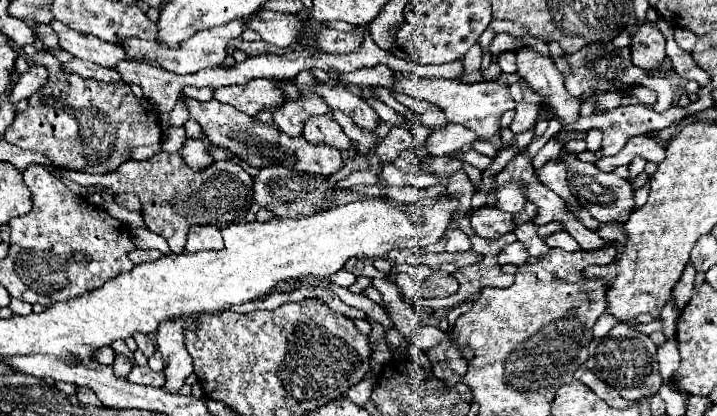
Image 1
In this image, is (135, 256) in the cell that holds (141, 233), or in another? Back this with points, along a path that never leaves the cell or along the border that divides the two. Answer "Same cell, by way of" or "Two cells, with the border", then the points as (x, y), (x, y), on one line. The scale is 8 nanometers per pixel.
Two cells, with the border (135, 248), (141, 248), (144, 250), (159, 250), (163, 254), (163, 256)

